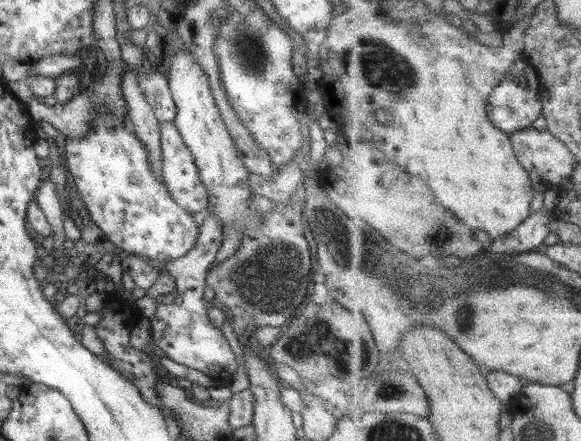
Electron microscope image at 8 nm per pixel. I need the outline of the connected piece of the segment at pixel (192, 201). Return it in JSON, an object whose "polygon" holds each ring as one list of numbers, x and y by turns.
{"polygon":[[161,122,158,130,162,159,162,183,169,192,173,203,190,214,194,214,196,211,205,212,208,205,206,191,199,179,190,151,185,147,177,128,173,122]]}

